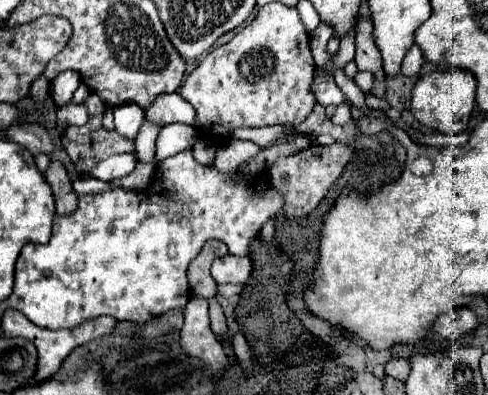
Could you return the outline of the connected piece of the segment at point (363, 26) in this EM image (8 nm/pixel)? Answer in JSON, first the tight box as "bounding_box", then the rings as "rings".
{"bounding_box":[355,17,385,99],"rings":[[[359,17],[359,31],[357,31],[357,51],[355,51],[355,63],[361,71],[369,71],[375,77],[375,89],[373,95],[379,99],[385,99],[385,73],[381,67],[381,53],[375,47],[373,33],[371,33],[371,21]]]}

